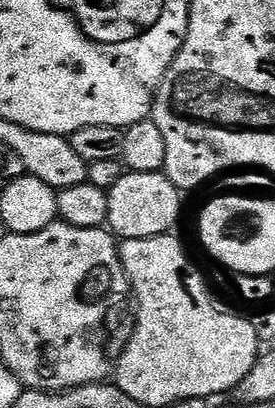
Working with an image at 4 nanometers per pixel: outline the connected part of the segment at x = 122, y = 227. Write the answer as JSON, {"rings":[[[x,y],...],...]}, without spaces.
{"rings":[[[125,172],[108,195],[108,224],[117,238],[129,241],[130,239],[150,239],[171,234],[180,217],[181,190],[177,189],[163,172],[133,173]]]}

